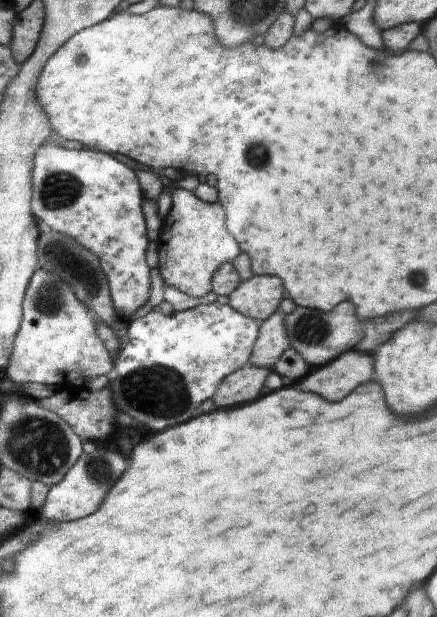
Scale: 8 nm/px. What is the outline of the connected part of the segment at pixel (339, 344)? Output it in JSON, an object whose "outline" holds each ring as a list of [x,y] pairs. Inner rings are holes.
{"outline":[[[351,302],[341,304],[341,308],[333,308],[333,312],[297,307],[288,315],[283,314],[283,317],[290,347],[294,348],[311,368],[323,367],[331,363],[347,351],[353,350],[364,337],[364,321],[355,314]]]}

